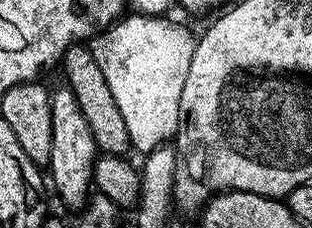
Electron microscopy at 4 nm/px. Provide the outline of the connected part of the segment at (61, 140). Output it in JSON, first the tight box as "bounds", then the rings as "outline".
{"bounds":[46,88,98,208],"outline":[[[67,88],[51,91],[50,124],[54,126],[54,141],[50,143],[50,160],[46,167],[50,182],[56,185],[56,194],[68,206],[80,208],[87,203],[93,189],[92,165],[98,157],[94,133],[82,116],[82,109],[75,100],[74,92]]]}

